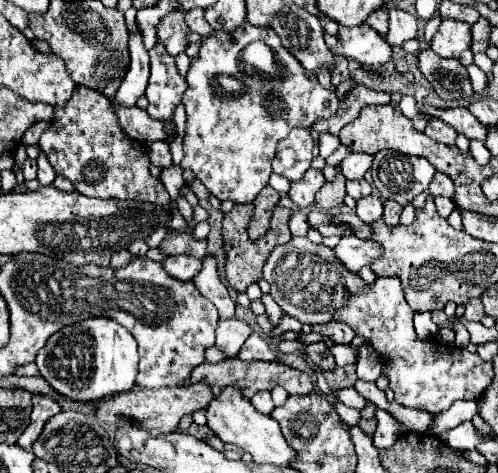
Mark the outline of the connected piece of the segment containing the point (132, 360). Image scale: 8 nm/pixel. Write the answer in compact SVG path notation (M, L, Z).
M88 318L52 334L44 348L40 348L36 366L40 376L60 396L72 398L72 402L96 402L132 390L138 374L136 340L110 318Z

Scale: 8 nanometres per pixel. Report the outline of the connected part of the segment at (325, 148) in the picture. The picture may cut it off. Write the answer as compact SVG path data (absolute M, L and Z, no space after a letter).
M332 134L320 136L320 156L322 156L322 158L330 156L338 146L340 146L340 140L338 140L336 136L332 136Z

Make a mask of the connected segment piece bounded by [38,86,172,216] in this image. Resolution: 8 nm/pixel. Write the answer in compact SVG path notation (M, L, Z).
M76 86L72 98L62 106L54 108L54 118L50 128L44 130L38 146L50 160L50 166L58 176L68 178L74 188L84 196L94 198L114 198L114 200L134 200L150 202L162 206L168 216L172 216L170 196L162 182L150 176L148 166L148 146L130 140L118 126L116 114L112 112L110 100L86 86Z

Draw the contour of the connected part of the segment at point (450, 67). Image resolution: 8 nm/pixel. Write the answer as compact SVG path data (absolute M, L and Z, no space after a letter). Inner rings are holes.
M430 48L418 52L418 70L434 86L436 94L448 100L470 98L472 86L466 68L456 58L440 58Z

